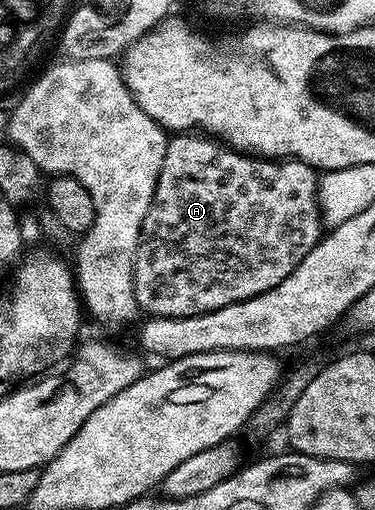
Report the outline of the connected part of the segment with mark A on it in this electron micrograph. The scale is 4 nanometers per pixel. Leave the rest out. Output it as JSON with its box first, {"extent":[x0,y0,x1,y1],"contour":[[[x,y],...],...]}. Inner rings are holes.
{"extent":[134,131,322,317],"contour":[[[199,131],[175,134],[166,147],[162,171],[140,232],[134,259],[136,304],[154,317],[189,317],[218,311],[230,303],[278,287],[322,236],[318,173],[295,159],[269,159],[241,153]]]}

